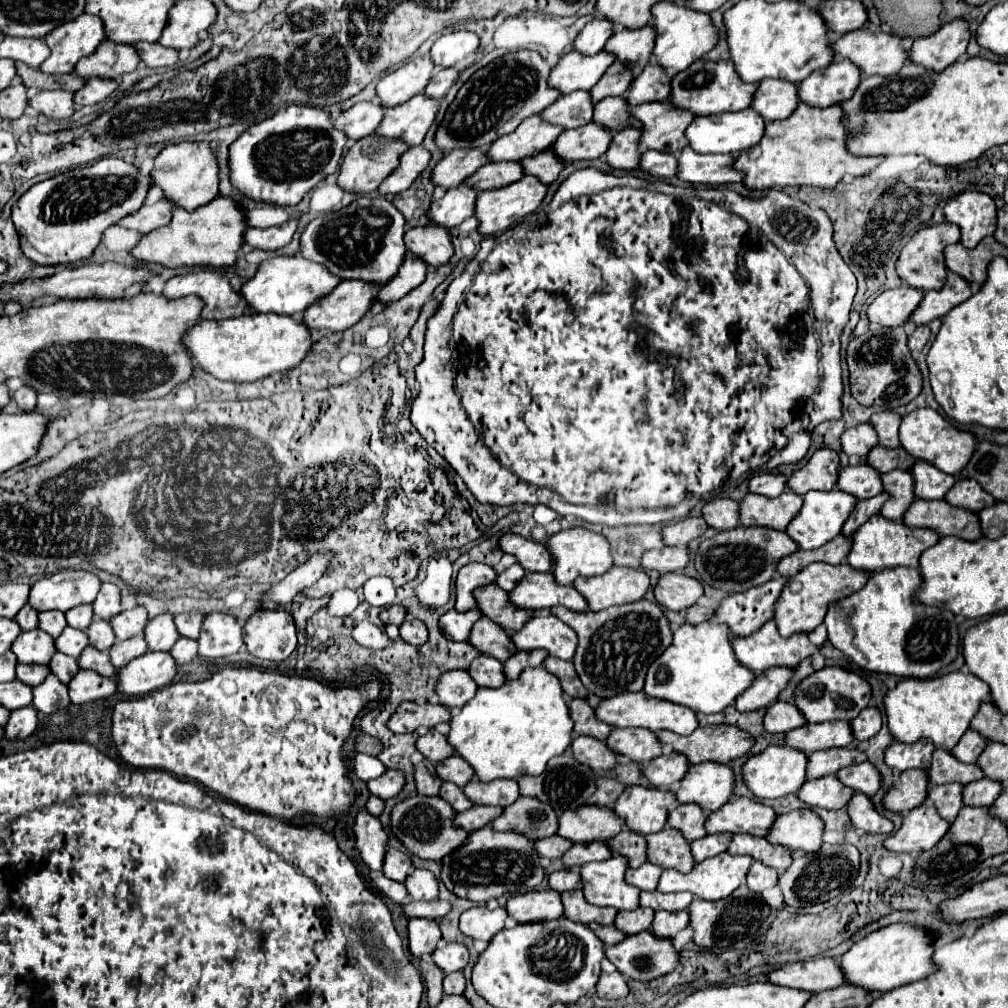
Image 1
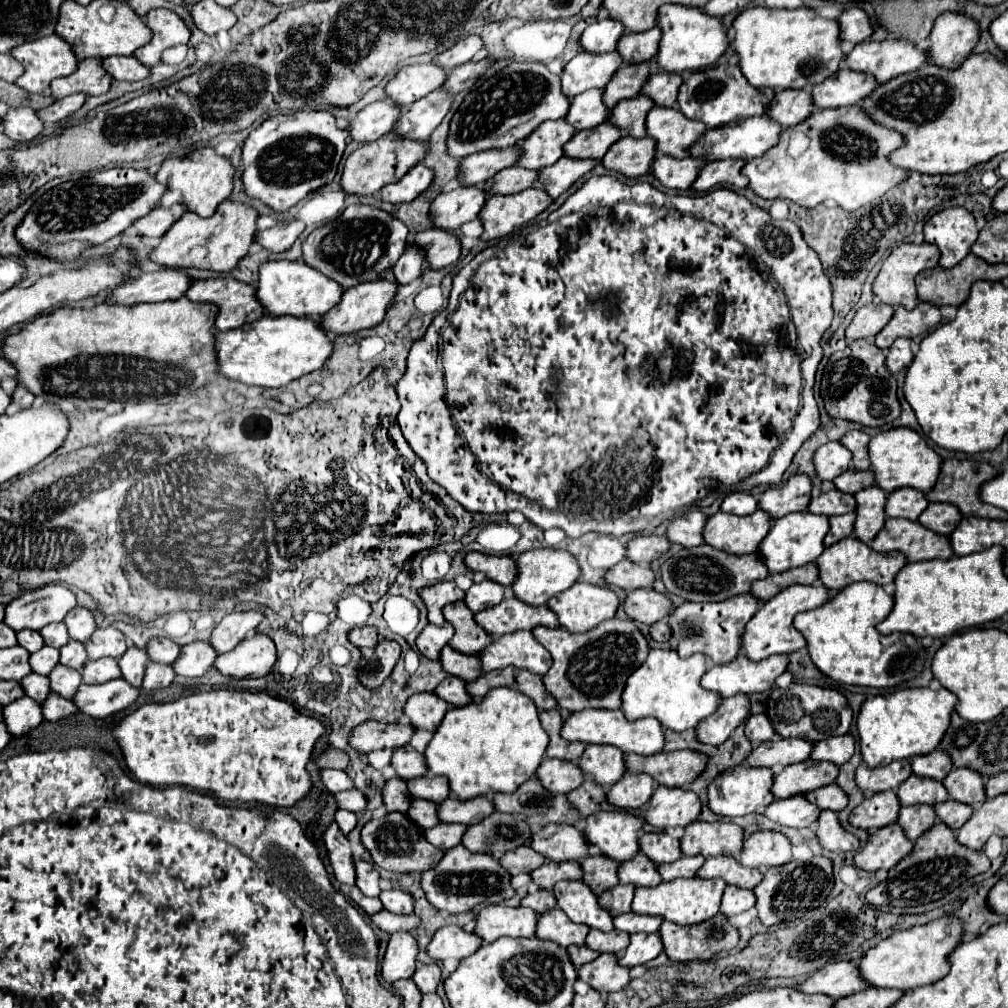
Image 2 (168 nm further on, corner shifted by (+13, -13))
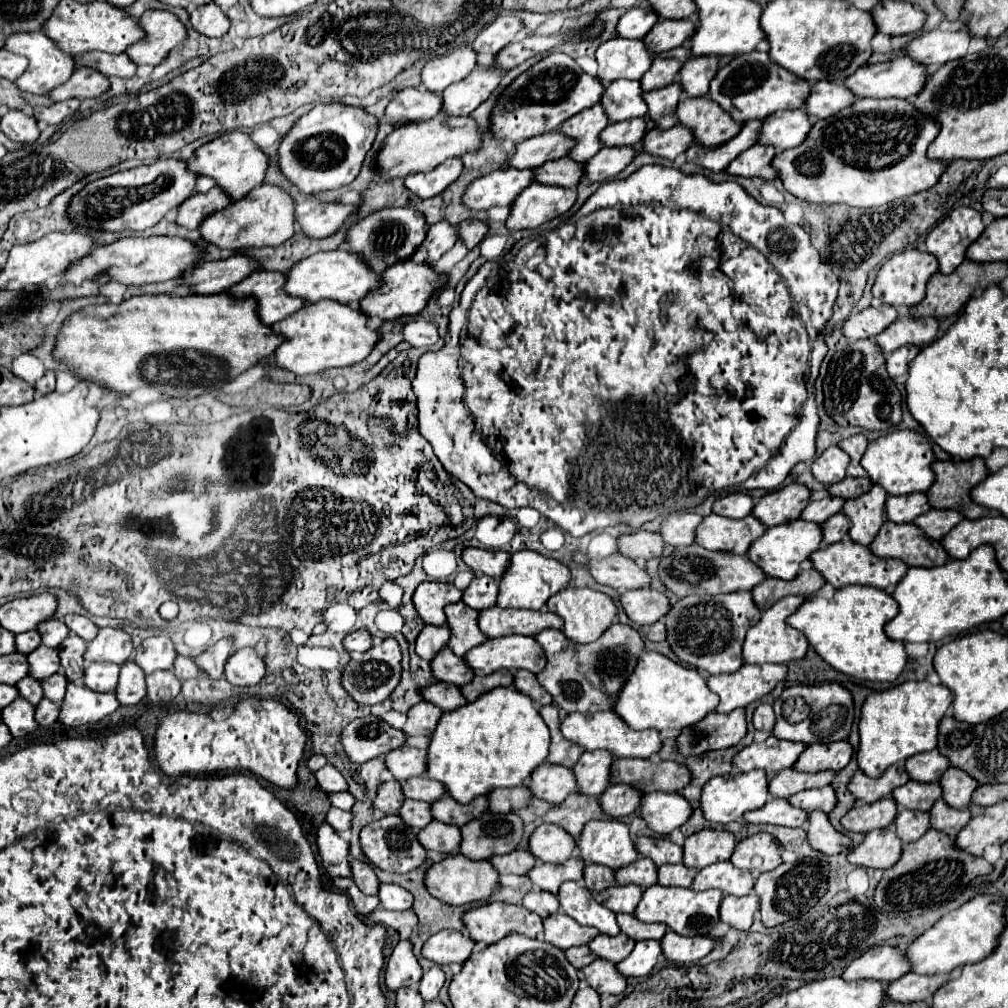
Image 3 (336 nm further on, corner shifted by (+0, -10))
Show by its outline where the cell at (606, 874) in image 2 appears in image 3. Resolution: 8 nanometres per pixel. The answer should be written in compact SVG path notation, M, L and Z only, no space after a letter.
M587 865L583 877L585 877L585 887L591 893L597 893L597 891L603 891L603 889L615 885L615 873L611 869L607 869L607 867Z

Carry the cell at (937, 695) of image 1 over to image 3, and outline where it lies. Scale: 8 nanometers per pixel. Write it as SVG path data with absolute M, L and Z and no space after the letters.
M905 681L891 689L871 693L865 699L859 717L859 771L869 777L879 777L887 767L903 763L911 755L935 749L937 725L951 705L951 699L951 691L943 685L931 685L927 681Z

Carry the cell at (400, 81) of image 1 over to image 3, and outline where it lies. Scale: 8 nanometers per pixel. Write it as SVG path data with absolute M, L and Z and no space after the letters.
M463 45L449 55L435 57L423 67L423 85L429 91L443 93L449 85L465 79L477 63L477 53L471 45Z

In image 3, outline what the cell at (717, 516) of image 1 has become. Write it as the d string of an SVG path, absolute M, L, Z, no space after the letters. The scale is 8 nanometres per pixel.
M669 513L659 529L659 535L669 545L691 545L695 543L695 527L701 523L701 517L697 513Z

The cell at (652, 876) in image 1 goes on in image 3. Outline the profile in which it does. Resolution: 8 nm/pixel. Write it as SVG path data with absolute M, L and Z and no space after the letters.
M615 885L611 889L595 893L595 901L611 909L613 913L633 913L641 899L641 893L643 889L639 885Z

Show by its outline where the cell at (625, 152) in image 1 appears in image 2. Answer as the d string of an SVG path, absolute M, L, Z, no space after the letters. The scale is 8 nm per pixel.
M622 136L618 142L614 142L614 146L608 148L606 156L602 158L602 166L608 170L616 170L620 174L624 174L626 178L638 178L642 174L646 174L650 170L650 162L654 160L654 140L652 138L630 138L630 136Z

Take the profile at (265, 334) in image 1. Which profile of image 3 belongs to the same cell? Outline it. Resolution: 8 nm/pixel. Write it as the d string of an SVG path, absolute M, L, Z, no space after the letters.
M331 299L307 303L295 315L273 325L277 333L287 337L287 341L275 351L279 367L297 375L309 375L331 367L349 367L361 363L379 341L379 331L369 329L367 321L369 317L359 307L343 305Z

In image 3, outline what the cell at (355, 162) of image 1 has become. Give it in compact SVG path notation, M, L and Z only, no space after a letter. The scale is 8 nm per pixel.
M439 113L429 121L415 121L395 129L387 137L387 145L381 149L377 165L379 175L383 179L397 179L407 177L409 173L431 171L439 163L449 157L463 157L465 153L473 153L481 147L481 131L471 115L467 117L453 117L447 113Z

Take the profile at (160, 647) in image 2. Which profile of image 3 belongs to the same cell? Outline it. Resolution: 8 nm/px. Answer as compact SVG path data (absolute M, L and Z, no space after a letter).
M155 635L145 639L133 653L133 661L143 669L145 675L159 671L159 669L171 669L177 653L167 635Z

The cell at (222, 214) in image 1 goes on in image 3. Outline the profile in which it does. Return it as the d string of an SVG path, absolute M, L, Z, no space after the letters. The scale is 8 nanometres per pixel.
M259 185L243 201L227 205L223 211L205 219L199 227L205 241L221 249L253 249L281 245L295 235L295 199L277 185Z

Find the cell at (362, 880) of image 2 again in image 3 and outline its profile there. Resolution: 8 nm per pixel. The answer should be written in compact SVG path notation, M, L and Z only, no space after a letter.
M351 859L351 879L355 881L355 885L365 893L365 895L375 895L375 891L379 889L379 881L373 873L373 869L369 867L369 863L359 861L359 859Z

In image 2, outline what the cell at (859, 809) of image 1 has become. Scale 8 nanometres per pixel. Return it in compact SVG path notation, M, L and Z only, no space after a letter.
M822 810L818 818L816 836L826 850L858 850L860 838L842 828L840 818L832 810Z

